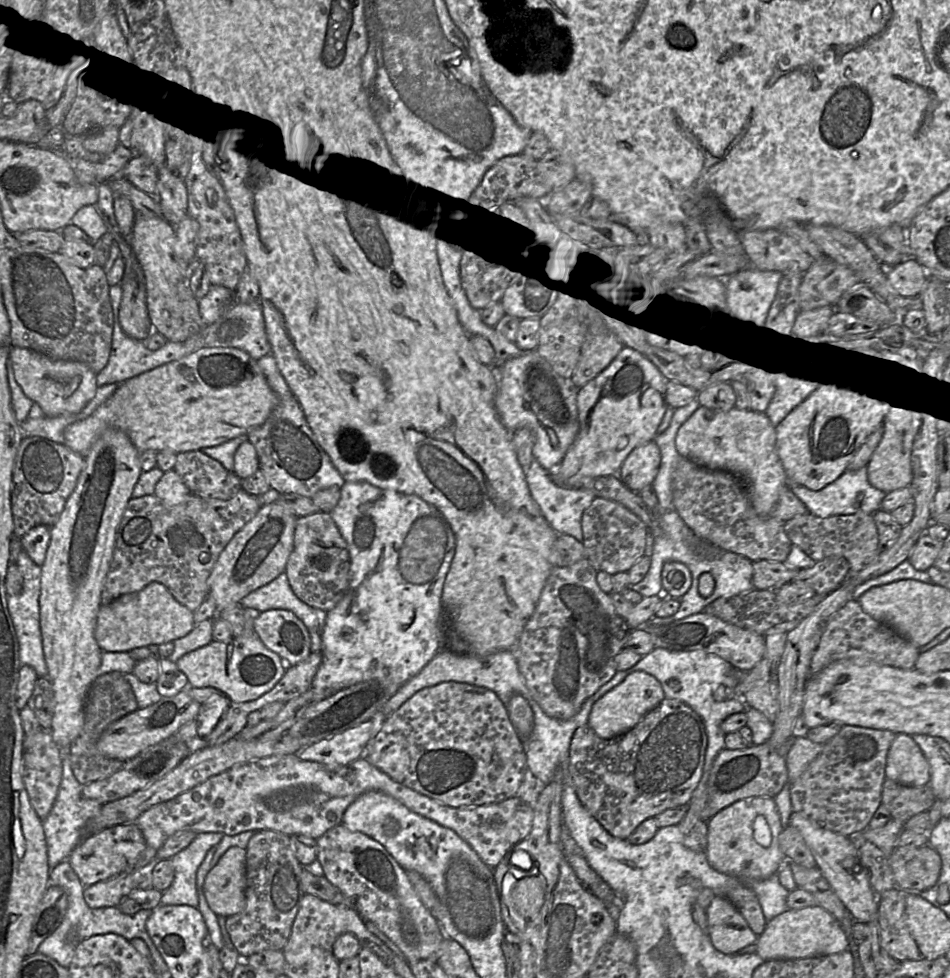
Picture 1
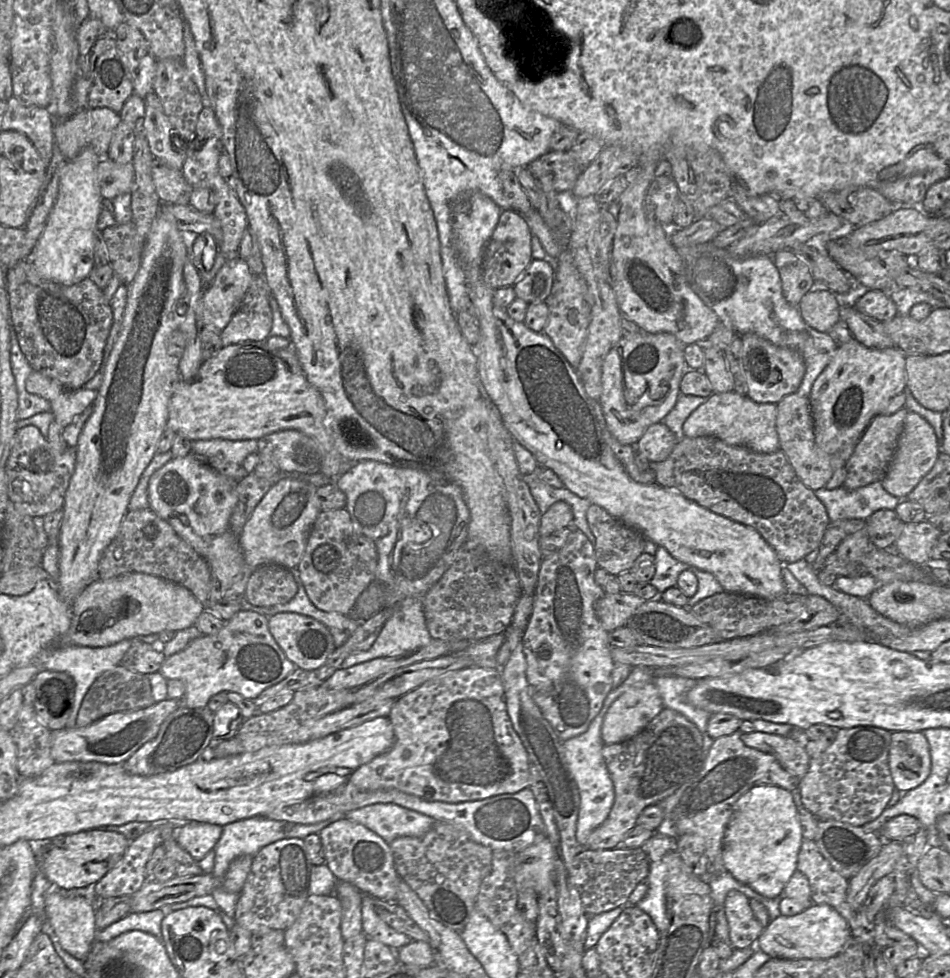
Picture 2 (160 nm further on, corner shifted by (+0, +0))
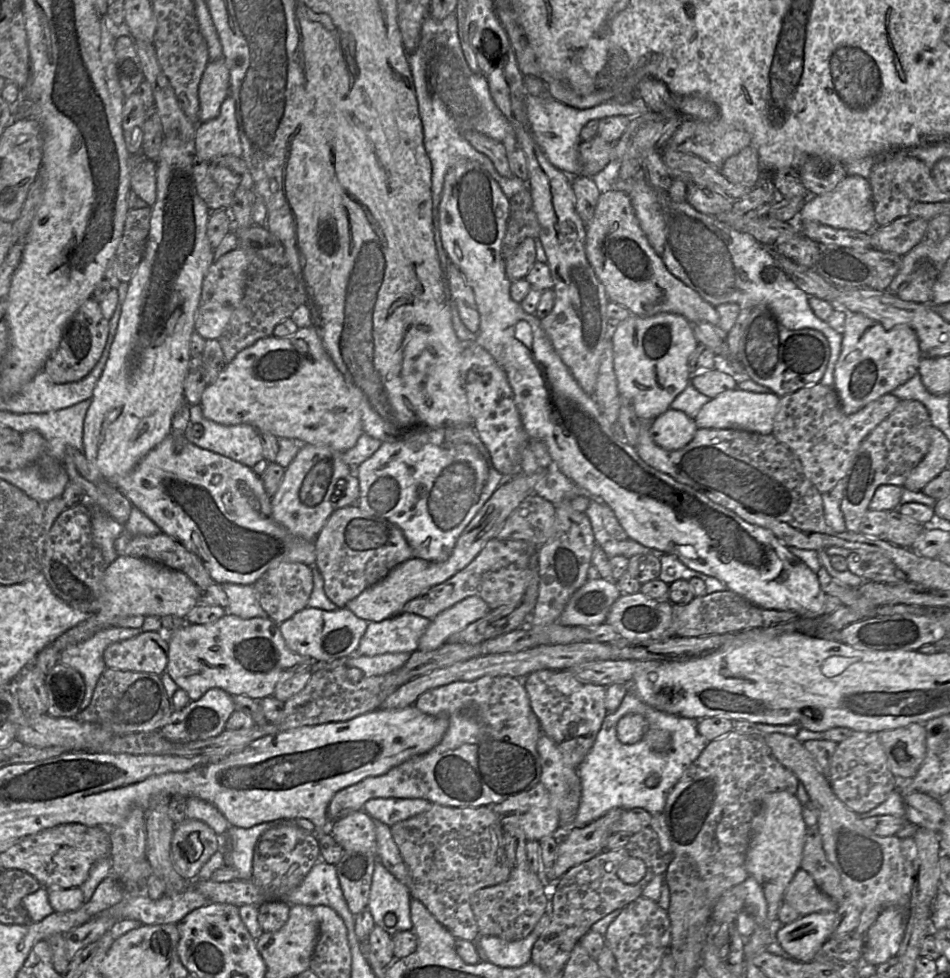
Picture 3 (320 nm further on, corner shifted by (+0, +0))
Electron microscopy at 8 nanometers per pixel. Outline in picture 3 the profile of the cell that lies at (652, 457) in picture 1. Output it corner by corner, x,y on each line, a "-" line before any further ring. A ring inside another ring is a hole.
668,409
649,423
649,432
654,443
669,451
685,447
697,430
694,419
673,409

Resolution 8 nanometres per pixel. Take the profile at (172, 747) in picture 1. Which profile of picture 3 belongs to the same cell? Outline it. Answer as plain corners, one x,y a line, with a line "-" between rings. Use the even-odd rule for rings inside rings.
220,688
208,690
200,699
191,701
180,710
173,710
170,717
159,728
161,735
172,742
206,740
225,730
226,722
236,710
232,695

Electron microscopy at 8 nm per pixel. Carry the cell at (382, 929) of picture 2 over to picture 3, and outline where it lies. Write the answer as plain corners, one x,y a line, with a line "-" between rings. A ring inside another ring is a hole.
377,860
368,902
368,909
375,924
391,936
397,932
411,930
411,899
408,886
401,883
-
388,913
396,915
397,921
393,926
387,926
385,923

